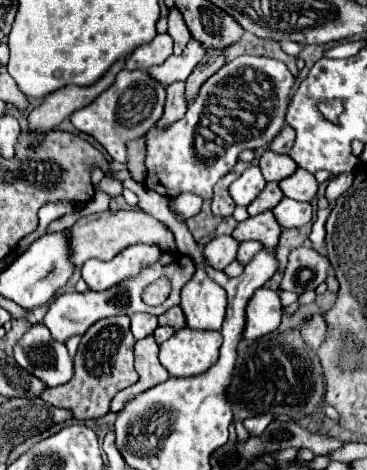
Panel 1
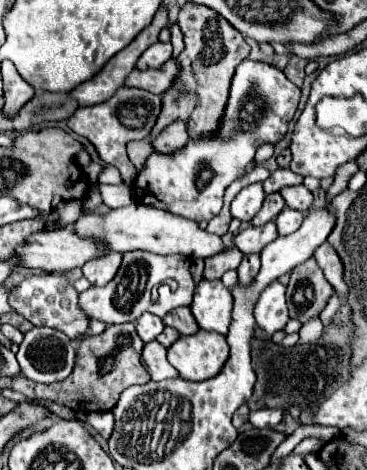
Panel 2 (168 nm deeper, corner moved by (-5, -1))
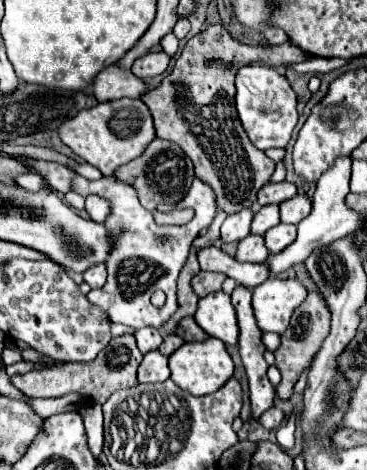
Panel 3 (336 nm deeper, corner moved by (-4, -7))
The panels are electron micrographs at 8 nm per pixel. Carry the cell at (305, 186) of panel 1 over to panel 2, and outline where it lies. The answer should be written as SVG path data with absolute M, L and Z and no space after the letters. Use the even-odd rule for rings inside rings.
M298 184L298 186L288 186L288 188L282 188L280 190L286 206L294 208L294 210L300 210L300 212L308 212L310 206L312 206L312 192L304 186L304 184Z

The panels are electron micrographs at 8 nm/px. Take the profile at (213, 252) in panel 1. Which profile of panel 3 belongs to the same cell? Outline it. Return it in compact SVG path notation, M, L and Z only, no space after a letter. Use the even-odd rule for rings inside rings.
M199 272L193 280L191 280L191 286L193 286L193 292L203 298L207 294L213 294L217 290L221 290L221 284L223 284L225 276L217 274L217 272Z

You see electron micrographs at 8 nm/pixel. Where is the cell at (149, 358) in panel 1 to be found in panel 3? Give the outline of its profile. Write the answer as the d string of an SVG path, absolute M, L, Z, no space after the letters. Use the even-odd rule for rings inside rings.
M157 350L145 354L137 372L137 380L139 382L165 382L167 378L169 378L167 358L161 356L161 352Z

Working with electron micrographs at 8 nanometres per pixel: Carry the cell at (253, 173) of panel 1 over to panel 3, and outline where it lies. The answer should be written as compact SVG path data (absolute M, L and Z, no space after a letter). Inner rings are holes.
M245 210L245 212L237 212L233 216L227 216L227 220L221 226L223 244L241 242L245 236L249 236L251 218L253 218L253 210Z

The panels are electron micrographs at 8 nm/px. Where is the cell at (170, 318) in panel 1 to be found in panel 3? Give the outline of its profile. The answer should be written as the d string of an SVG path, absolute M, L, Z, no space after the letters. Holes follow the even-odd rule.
M183 318L175 330L177 336L181 336L185 342L195 342L195 340L207 340L209 336L197 326L193 318Z

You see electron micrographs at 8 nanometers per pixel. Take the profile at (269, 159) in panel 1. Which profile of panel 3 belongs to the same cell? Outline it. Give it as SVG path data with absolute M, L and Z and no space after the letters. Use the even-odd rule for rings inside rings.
M279 182L279 184L265 184L261 190L259 190L259 206L265 206L265 204L281 204L289 198L293 198L297 194L297 186L291 184L291 182Z

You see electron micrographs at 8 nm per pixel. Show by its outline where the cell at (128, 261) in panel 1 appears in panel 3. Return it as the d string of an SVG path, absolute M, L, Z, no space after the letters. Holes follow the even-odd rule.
M97 264L97 266L89 268L89 270L85 270L83 276L85 276L85 282L87 282L91 288L101 288L101 286L105 284L105 276L107 276L105 264Z

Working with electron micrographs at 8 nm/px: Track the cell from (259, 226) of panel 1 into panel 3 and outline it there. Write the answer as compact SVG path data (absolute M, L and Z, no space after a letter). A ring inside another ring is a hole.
M249 234L245 240L239 242L237 248L237 260L239 262L265 262L269 256L269 250L265 248L263 236L253 236Z

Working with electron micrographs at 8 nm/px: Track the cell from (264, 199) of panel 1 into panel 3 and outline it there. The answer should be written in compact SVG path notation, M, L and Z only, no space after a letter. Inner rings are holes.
M275 204L269 206L261 206L255 216L253 216L253 224L251 224L251 234L265 234L269 228L279 224L279 208Z

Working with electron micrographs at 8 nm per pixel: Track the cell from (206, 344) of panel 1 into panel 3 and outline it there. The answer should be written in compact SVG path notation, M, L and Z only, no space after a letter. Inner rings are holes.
M217 338L205 342L189 342L183 344L177 352L169 356L171 380L185 392L193 396L207 396L217 392L231 376L233 376L233 360L225 350L225 344Z

